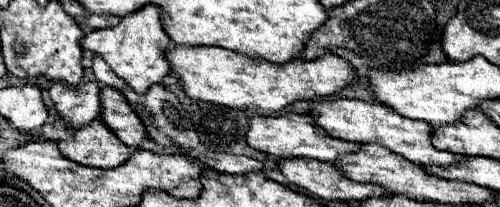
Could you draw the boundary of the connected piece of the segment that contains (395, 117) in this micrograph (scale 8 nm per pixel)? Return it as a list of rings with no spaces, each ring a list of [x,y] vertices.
[[[335,98],[335,100],[315,100],[311,108],[311,118],[319,128],[323,128],[329,136],[365,144],[365,142],[377,142],[391,152],[407,158],[413,164],[437,164],[437,166],[449,166],[457,164],[459,156],[451,152],[441,152],[431,144],[431,126],[423,120],[411,120],[397,112],[393,112],[387,106],[381,104],[367,104],[361,100],[349,100],[349,98]]]

